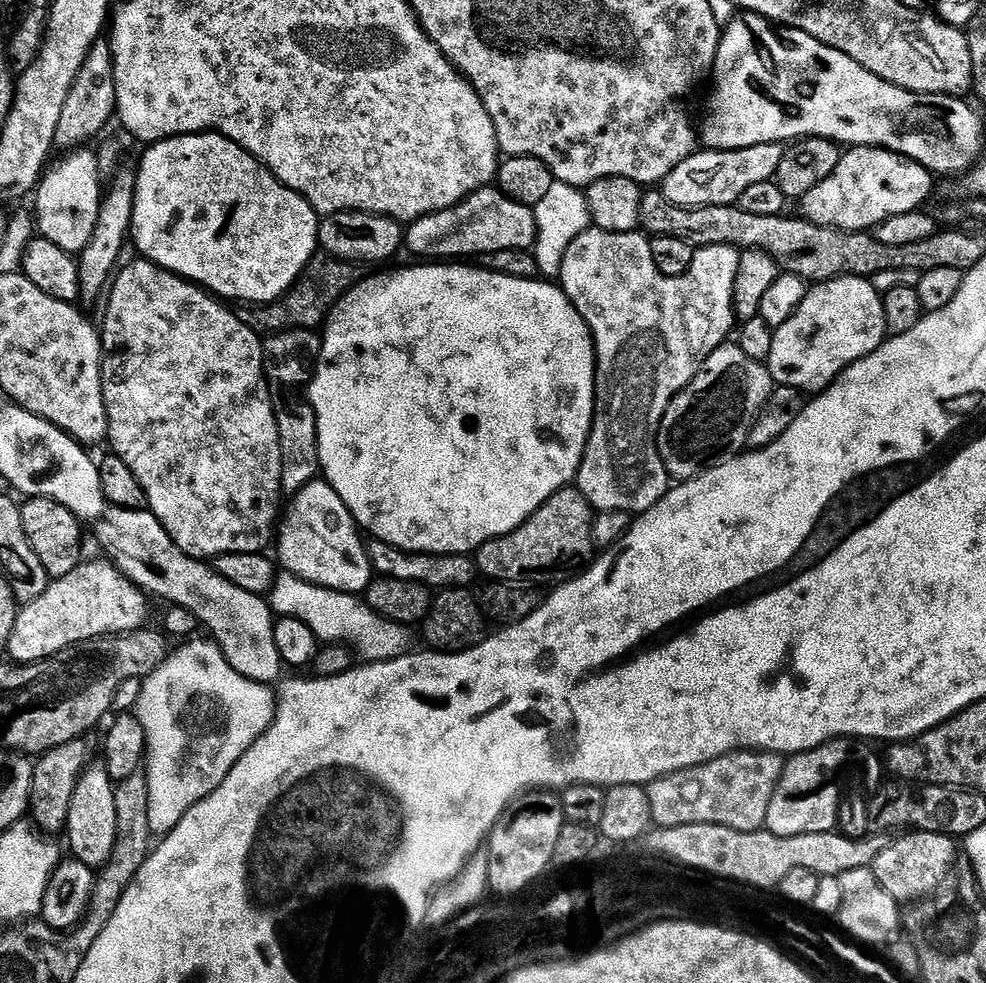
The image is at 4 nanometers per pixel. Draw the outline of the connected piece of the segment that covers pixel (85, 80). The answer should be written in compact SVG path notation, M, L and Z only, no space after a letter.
M104 38L94 43L73 83L62 109L62 115L56 129L54 143L57 147L76 146L96 135L111 118L116 109L116 83L113 78L113 60L111 43Z

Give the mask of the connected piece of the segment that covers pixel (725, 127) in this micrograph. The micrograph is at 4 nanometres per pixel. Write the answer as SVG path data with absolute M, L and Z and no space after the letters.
M740 14L737 20L732 20L729 24L726 24L720 37L720 45L716 51L716 63L710 73L711 80L712 92L716 95L716 101L713 102L712 109L708 112L708 121L704 124L704 132L702 128L702 140L703 143L705 140L708 143L705 145L712 150L753 148L759 144L783 145L785 143L784 140L788 140L787 142L800 142L813 136L820 136L823 140L835 142L856 140L856 136L860 136L860 140L884 140L884 136L888 136L888 140L892 140L892 136L896 136L896 140L904 140L904 136L900 136L900 127L903 124L892 124L892 128L888 128L888 112L892 112L892 120L896 120L896 116L900 116L900 112L904 112L904 108L896 108L896 104L908 104L908 91L905 88L899 88L890 82L886 82L881 76L877 76L876 73L871 72L868 68L863 68L858 61L847 56L845 52L839 52L838 49L831 48L828 44L822 44L814 38L810 38L805 32L795 30L777 31L763 16Z

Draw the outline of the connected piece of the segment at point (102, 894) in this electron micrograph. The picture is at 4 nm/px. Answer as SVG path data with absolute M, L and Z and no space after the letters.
M137 771L130 777L115 785L115 804L117 812L118 839L109 863L98 874L95 885L95 894L91 897L88 911L83 923L84 941L91 942L98 933L108 924L110 918L116 913L117 906L125 888L129 885L140 866L149 856L152 848L152 833L148 824L148 786L146 775Z

